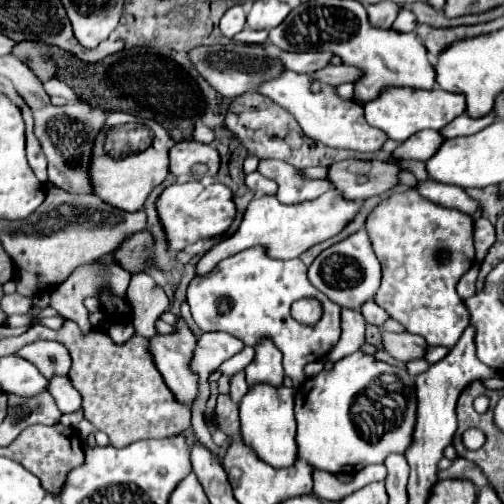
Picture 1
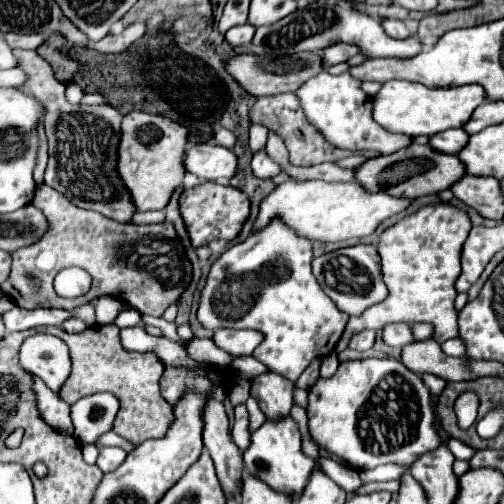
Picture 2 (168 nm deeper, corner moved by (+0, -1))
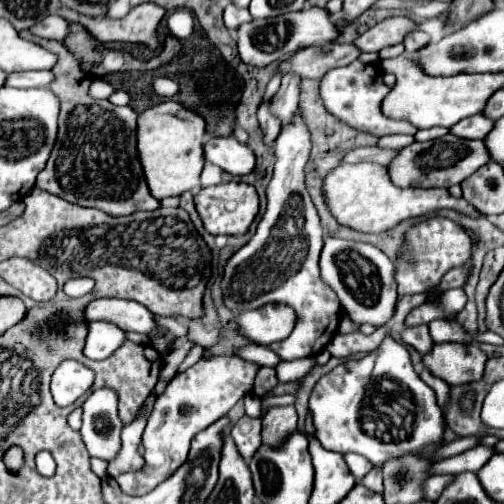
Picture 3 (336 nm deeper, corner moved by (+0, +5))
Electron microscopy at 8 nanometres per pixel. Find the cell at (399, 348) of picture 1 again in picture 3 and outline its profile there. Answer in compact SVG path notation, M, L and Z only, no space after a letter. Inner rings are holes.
M441 342L423 356L425 368L447 384L477 382L484 374L488 357L477 344Z

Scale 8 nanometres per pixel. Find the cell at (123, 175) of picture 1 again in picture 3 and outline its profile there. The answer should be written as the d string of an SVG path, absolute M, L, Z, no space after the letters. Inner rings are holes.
M177 102L157 104L137 118L137 152L145 174L145 182L153 198L163 200L167 196L179 196L187 190L199 188L199 174L205 164L203 160L203 136L205 120L191 110L185 110Z

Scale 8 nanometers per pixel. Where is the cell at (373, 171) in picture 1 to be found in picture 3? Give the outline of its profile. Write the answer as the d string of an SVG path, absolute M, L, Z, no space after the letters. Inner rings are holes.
M447 134L431 142L413 142L399 150L399 154L387 164L389 178L399 188L421 186L421 188L449 188L461 184L477 168L489 162L489 154L483 146L483 140L463 140L453 134Z

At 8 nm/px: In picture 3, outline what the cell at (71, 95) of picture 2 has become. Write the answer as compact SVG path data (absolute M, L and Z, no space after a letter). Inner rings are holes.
M99 78L93 80L93 84L89 86L89 96L93 96L93 98L109 98L113 92L115 92L113 86L103 82L103 80L99 80Z

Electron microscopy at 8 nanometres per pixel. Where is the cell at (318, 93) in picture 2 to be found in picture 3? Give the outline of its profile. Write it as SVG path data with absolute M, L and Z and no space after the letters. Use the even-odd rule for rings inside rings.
M359 60L351 62L349 66L329 70L329 74L323 76L321 86L319 86L319 98L325 104L327 112L331 112L337 120L345 122L347 126L367 132L367 134L375 134L377 138L383 138L389 134L415 136L417 128L413 124L389 120L381 114L381 102L387 92L389 92L389 86L383 84L383 74L381 74L379 66L377 64L363 64Z

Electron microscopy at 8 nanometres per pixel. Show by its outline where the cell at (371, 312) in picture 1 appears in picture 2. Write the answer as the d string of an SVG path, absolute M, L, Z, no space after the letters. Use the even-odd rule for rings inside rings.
M389 324L383 328L383 342L389 346L397 346L403 348L411 342L415 342L413 332L411 332L411 324Z

